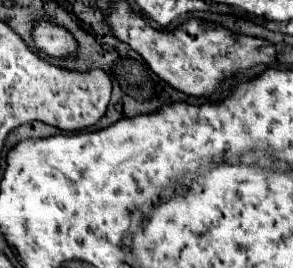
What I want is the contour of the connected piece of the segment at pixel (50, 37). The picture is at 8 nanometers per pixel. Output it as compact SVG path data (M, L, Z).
M38 20L32 28L32 40L38 50L52 58L68 58L78 52L78 42L72 34L54 22Z

